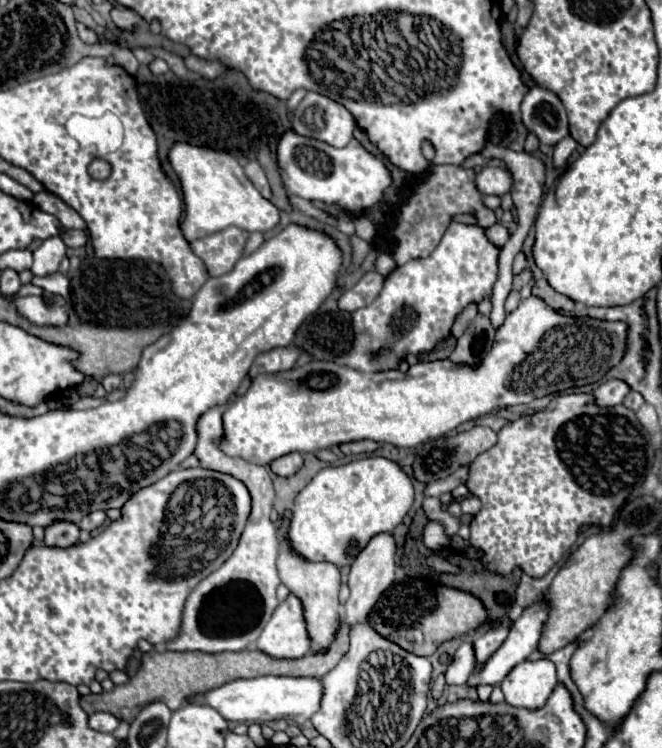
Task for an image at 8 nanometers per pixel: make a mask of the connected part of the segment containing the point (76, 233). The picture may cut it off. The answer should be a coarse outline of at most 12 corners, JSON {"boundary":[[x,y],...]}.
{"boundary":[[67,230],[61,238],[69,248],[87,242],[83,230]]}

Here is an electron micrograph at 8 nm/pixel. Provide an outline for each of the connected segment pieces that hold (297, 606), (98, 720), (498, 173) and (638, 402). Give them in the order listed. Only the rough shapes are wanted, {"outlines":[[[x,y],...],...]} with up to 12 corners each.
{"outlines":[[[301,600],[277,606],[257,650],[295,660],[311,652]],[[109,712],[89,716],[89,726],[99,732],[113,732],[119,718]],[[485,166],[475,174],[481,194],[501,196],[511,190],[505,168]],[[631,390],[623,406],[629,410],[639,410],[643,406],[643,396]]]}

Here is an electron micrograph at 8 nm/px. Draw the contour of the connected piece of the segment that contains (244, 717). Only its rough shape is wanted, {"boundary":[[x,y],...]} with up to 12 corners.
{"boundary":[[261,676],[193,694],[229,722],[303,724],[321,680]]}

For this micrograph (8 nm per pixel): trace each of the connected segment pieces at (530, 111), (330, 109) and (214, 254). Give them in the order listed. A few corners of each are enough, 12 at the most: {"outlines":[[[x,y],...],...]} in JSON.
{"outlines":[[[539,86],[527,90],[521,120],[541,144],[569,134],[565,106]],[[307,92],[293,114],[295,134],[335,148],[353,138],[353,114]],[[229,226],[191,242],[211,276],[233,270],[245,230]]]}

